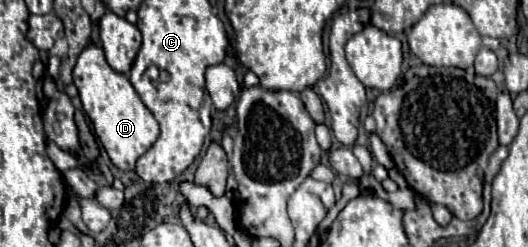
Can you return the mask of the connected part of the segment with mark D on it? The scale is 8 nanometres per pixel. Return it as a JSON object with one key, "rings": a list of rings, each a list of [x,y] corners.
{"rings":[[[89,45],[77,59],[73,69],[73,83],[79,89],[83,109],[89,115],[95,135],[105,147],[111,163],[121,171],[135,171],[137,159],[149,151],[149,147],[159,137],[159,123],[143,105],[127,75],[117,73],[107,65],[105,53],[99,45]]]}

